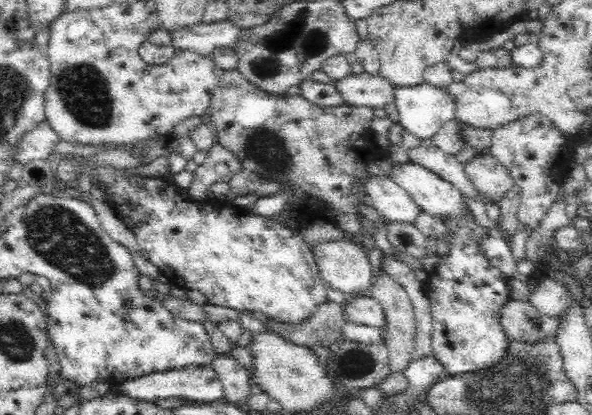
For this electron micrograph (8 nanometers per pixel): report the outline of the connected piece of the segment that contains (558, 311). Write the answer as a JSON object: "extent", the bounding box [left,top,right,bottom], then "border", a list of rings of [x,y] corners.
{"extent":[528,277,569,318],"border":[[[547,277],[535,292],[531,292],[528,302],[539,314],[558,318],[569,304],[569,295],[563,289],[563,283],[557,283],[556,279]]]}

